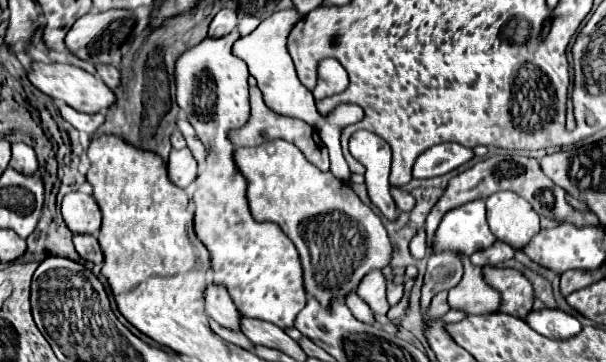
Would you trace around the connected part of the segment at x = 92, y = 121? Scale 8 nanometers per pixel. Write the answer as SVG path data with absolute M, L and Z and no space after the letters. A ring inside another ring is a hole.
M57 102L57 108L61 112L61 116L75 128L79 130L81 134L93 134L103 122L105 122L105 116L103 114L81 114L81 112L73 112L71 106L65 106L65 102Z

